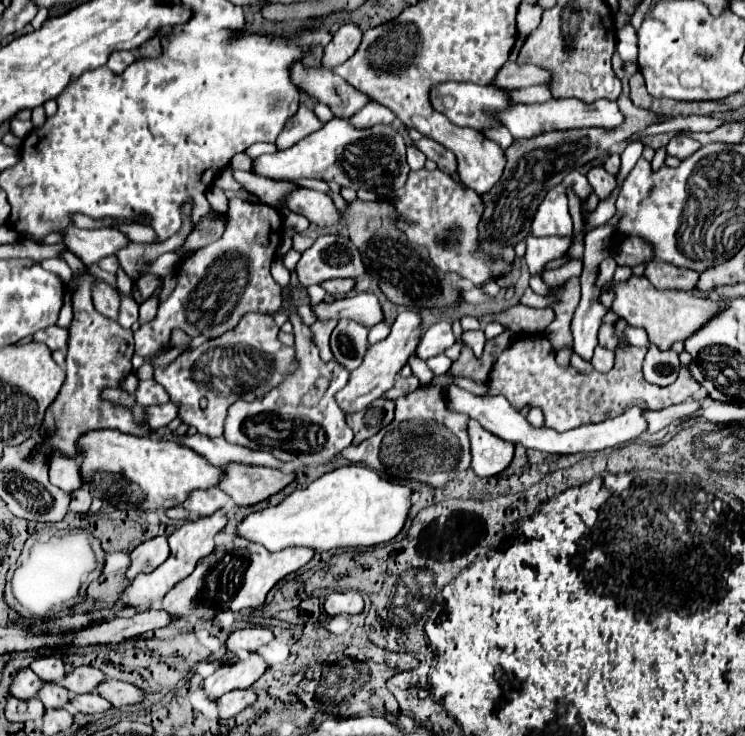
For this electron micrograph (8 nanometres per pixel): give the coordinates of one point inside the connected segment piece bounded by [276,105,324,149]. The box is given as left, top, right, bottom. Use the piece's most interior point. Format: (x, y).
(304, 123)

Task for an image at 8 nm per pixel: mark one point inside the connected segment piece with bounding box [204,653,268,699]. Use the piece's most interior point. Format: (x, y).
(240, 675)

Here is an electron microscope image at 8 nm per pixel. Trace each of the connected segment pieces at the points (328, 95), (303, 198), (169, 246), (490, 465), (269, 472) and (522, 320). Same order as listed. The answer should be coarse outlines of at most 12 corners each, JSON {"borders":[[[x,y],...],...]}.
{"borders":[[[290,69],[292,83],[350,119],[368,97],[330,69]],[[300,187],[282,201],[316,225],[342,229],[338,209],[320,191]],[[186,223],[164,243],[134,243],[116,251],[120,267],[134,279],[146,263],[176,251],[188,237]],[[468,421],[472,471],[494,477],[504,471],[514,445]],[[228,463],[220,489],[240,507],[284,489],[294,475]],[[514,305],[480,315],[482,327],[498,321],[512,333],[544,331],[554,321],[548,307]]]}

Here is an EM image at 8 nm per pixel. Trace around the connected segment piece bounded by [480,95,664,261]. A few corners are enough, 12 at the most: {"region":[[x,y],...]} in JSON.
{"region":[[620,97],[614,129],[550,131],[506,149],[480,247],[514,261],[544,195],[664,117]]}

